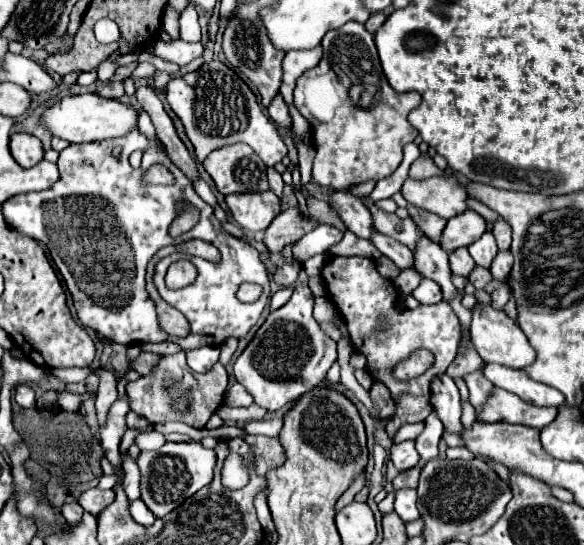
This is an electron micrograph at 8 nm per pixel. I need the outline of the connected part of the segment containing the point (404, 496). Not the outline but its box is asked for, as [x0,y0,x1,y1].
[395,488,419,522]

